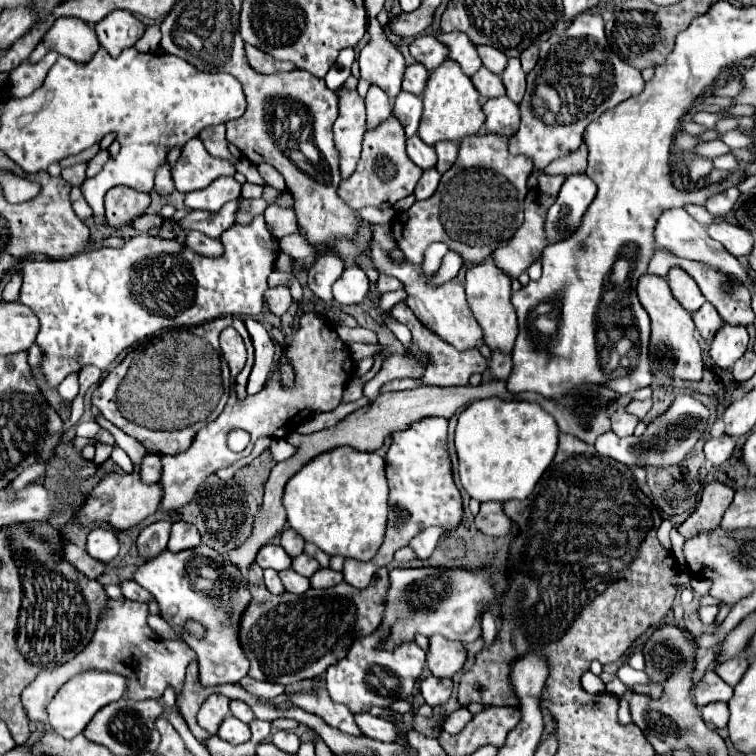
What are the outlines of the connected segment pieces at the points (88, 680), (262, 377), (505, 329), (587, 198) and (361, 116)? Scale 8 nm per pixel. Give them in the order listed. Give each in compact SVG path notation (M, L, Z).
M105 670L81 672L81 674L73 676L69 682L65 682L59 688L59 692L55 694L55 698L51 700L51 704L47 706L49 724L59 736L75 738L77 734L81 734L85 730L85 726L89 724L89 720L95 716L97 710L101 710L103 706L123 698L125 692L127 692L127 678L121 674L105 672Z
M245 318L245 326L247 326L253 346L255 346L255 364L253 364L253 370L249 376L247 394L257 394L269 380L269 374L275 366L275 342L273 342L271 334L261 326L261 322L257 322L253 318Z
M491 258L475 264L475 268L467 270L465 276L465 294L467 304L473 312L473 318L483 330L483 342L493 352L499 350L503 354L511 354L515 338L517 338L517 316L515 308L511 306L511 278L505 276Z
M573 174L565 180L555 204L547 212L545 234L549 242L569 238L579 226L597 194L597 186L589 176Z
M341 88L339 92L341 108L333 132L337 140L337 150L341 152L341 178L349 178L361 154L361 140L365 134L365 104L355 90L345 92Z

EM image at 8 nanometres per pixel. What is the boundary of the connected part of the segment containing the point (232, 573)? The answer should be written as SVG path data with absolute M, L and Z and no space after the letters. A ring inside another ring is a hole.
M203 544L181 552L163 550L159 556L149 558L145 564L137 566L133 580L155 594L161 616L197 652L201 686L209 688L225 682L235 684L247 674L249 660L245 660L245 654L237 644L237 622L241 620L245 604L249 604L249 590L243 574L233 568L233 564L229 564L219 552ZM187 620L201 622L207 628L207 636L197 640L185 634L181 628Z

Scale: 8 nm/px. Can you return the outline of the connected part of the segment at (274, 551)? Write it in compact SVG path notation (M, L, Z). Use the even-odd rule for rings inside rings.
M267 544L257 554L257 564L261 568L273 568L273 570L281 572L281 570L289 570L291 568L291 558L289 558L289 554L281 546Z

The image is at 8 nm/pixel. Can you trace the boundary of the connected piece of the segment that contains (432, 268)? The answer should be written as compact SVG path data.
M443 242L431 244L431 246L427 248L427 252L425 252L423 272L425 272L425 274L433 274L433 272L437 272L437 270L439 270L439 266L441 266L441 258L445 256L445 252L447 252L447 250L449 250L449 246L447 246L447 244L443 244Z

